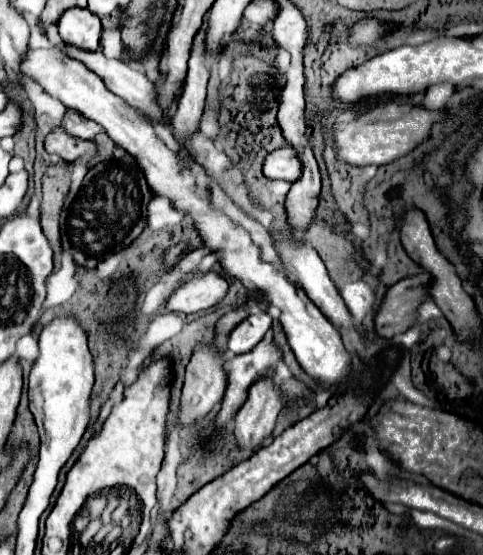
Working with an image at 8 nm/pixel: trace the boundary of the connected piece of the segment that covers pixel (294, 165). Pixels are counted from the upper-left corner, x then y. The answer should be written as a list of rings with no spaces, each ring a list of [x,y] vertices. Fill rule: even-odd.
[[[286,145],[268,153],[262,165],[262,173],[268,179],[284,179],[290,183],[296,181],[300,177],[300,161],[296,151],[290,145]]]

